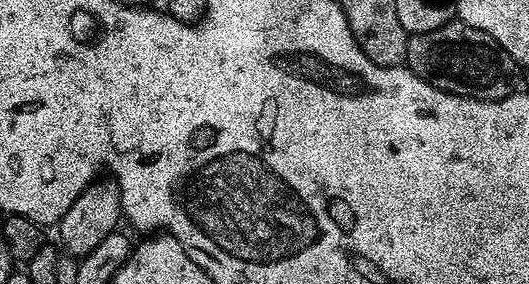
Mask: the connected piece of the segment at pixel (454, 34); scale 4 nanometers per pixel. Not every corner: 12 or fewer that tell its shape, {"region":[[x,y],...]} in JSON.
{"region":[[462,22],[411,34],[405,64],[449,94],[503,100],[511,55]]}

